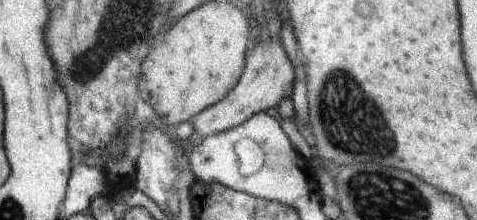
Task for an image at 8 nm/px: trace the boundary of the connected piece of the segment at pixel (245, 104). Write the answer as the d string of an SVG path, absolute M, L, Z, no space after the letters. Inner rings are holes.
M263 31L256 39L253 54L245 58L245 66L238 83L228 92L228 95L195 115L194 131L202 139L242 125L253 115L279 105L282 97L292 97L292 85L295 80L294 66L288 59L281 42L272 41L266 34L266 31Z

